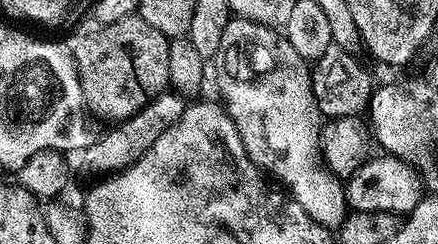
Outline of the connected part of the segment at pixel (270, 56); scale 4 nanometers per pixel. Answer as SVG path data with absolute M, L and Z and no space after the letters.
M233 16L229 24L225 24L218 62L222 105L242 132L242 140L252 161L276 183L282 184L287 193L322 226L339 228L349 213L347 191L341 179L323 162L323 149L319 147L321 115L313 96L311 66L304 58L297 56L293 44L289 44L289 40L278 29L238 16Z

